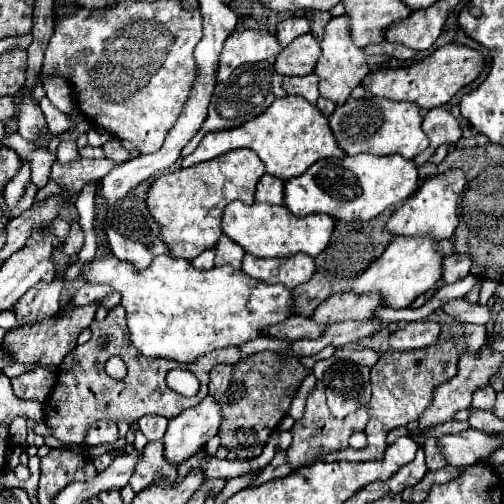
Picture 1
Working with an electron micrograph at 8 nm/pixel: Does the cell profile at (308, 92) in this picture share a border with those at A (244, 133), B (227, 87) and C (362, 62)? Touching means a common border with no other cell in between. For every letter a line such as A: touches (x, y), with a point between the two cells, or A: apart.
A: touches (303, 97)
B: touches (282, 86)
C: touches (318, 82)

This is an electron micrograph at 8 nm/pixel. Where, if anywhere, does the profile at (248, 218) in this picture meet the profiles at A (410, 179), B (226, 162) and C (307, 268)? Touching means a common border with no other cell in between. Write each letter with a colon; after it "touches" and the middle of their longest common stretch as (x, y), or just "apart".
A: touches (307, 214)
B: touches (226, 206)
C: touches (279, 257)

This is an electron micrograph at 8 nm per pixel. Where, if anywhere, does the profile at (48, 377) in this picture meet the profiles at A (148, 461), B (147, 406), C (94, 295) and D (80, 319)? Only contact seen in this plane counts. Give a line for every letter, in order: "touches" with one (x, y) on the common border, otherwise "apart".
A: apart
B: touches (52, 388)
C: apart
D: touches (41, 366)

